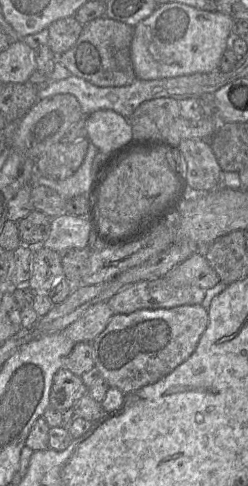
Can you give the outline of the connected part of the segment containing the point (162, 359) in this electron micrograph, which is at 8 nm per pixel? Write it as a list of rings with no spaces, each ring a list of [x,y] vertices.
[[[201,305],[113,314],[106,328],[91,342],[95,367],[110,387],[127,395],[158,382],[187,360],[207,324],[208,314]]]

